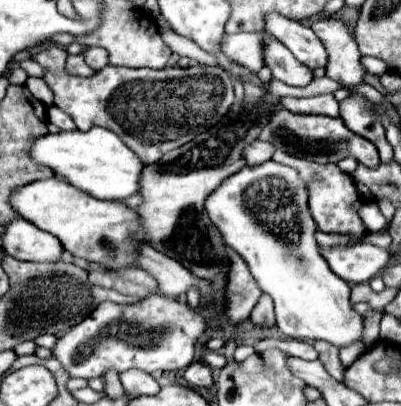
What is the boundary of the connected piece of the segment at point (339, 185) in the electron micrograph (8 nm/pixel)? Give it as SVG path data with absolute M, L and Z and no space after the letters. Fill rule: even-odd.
M275 150L275 154L271 156L273 162L279 162L279 164L285 164L285 166L291 166L295 170L299 170L299 176L301 180L305 182L305 188L307 188L307 194L309 194L309 210L311 210L311 216L313 220L317 222L317 228L321 232L333 232L333 234L353 234L353 236L363 236L365 234L365 224L359 216L359 210L361 206L365 204L363 196L357 192L355 188L355 180L341 172L335 164L325 164L325 166L317 166L317 162L309 162L309 160L303 160L303 158L293 158L289 154L285 154L283 150ZM319 174L323 180L317 182L313 180L313 176Z

